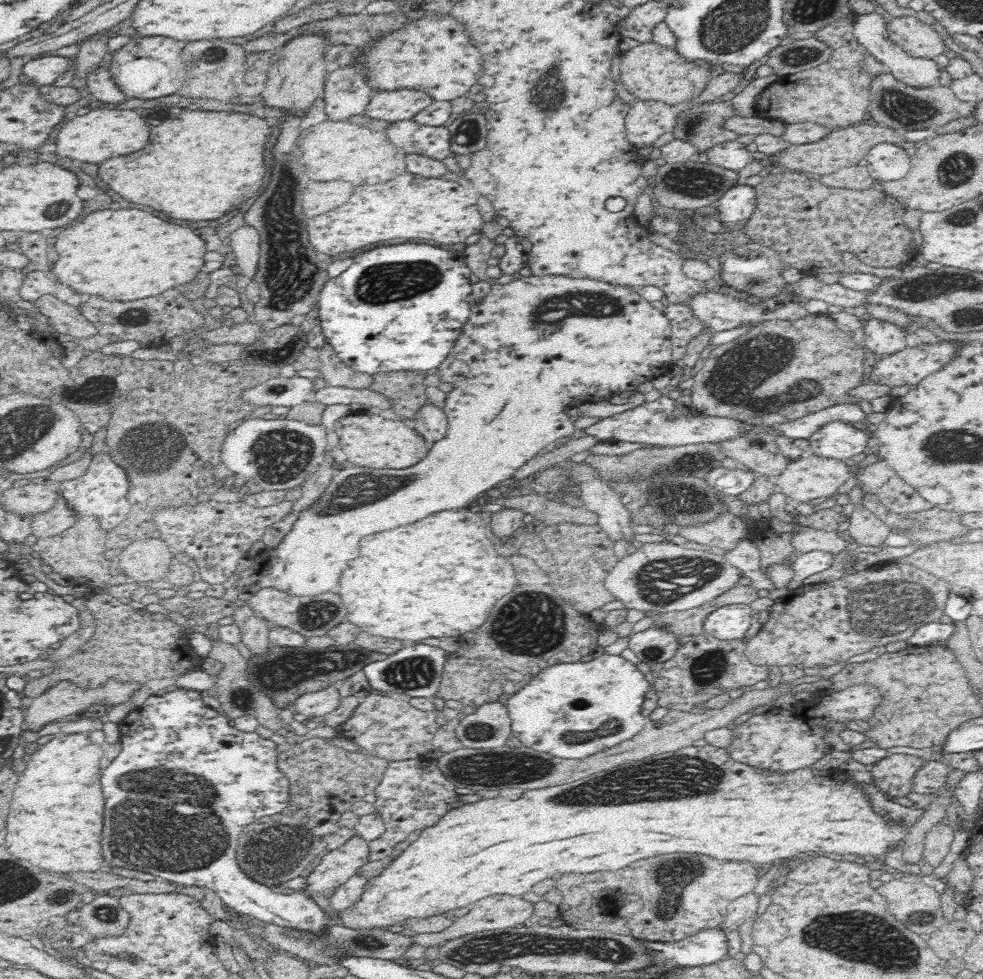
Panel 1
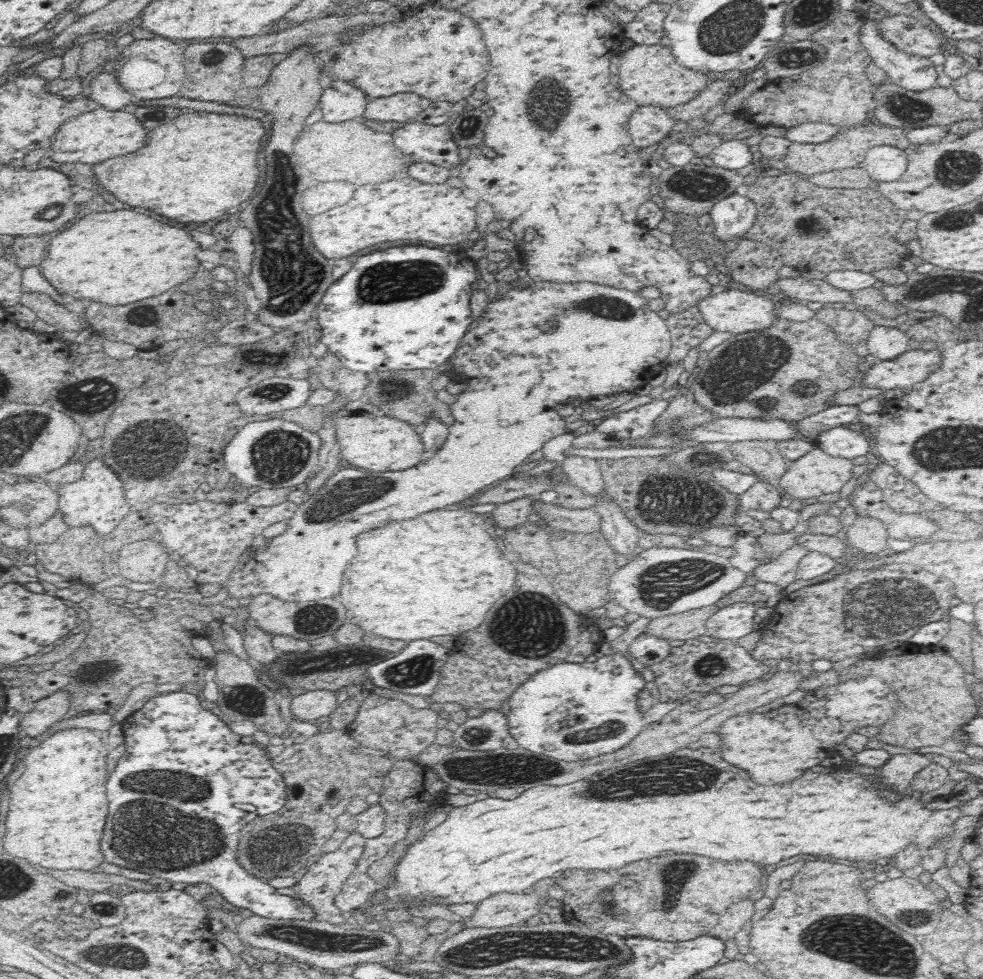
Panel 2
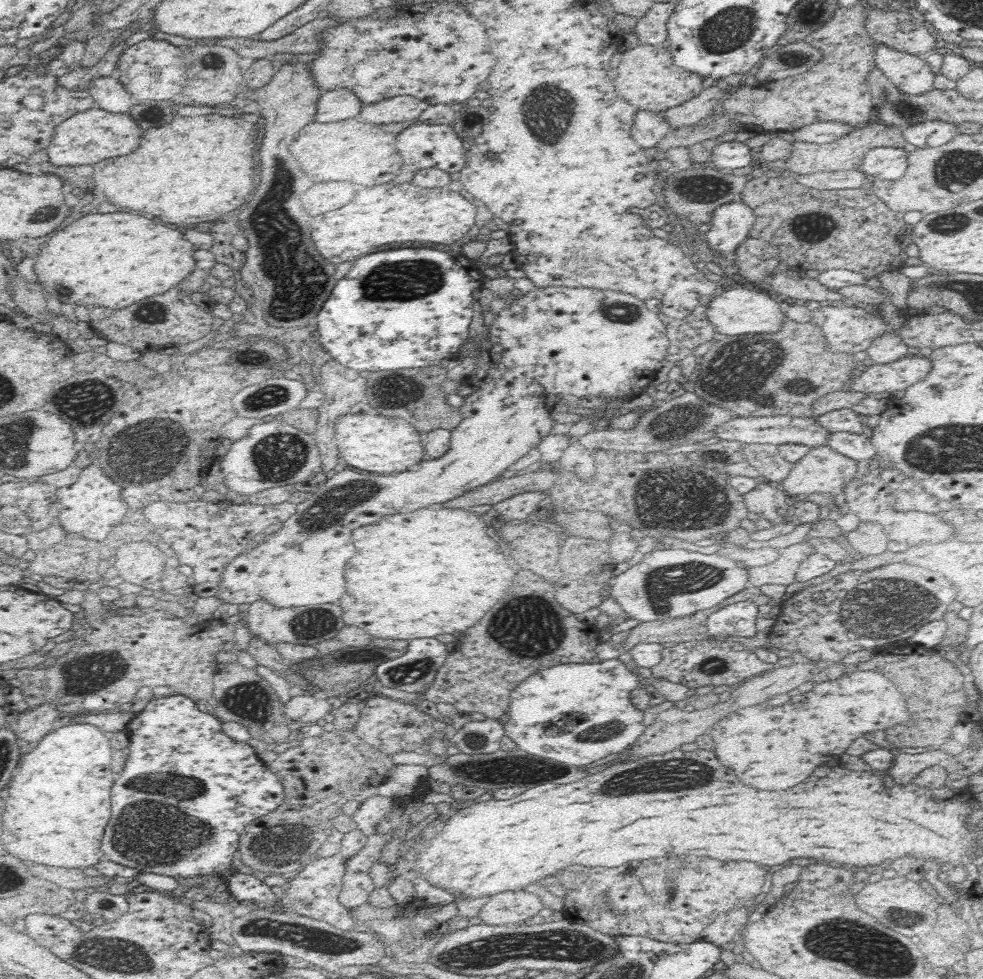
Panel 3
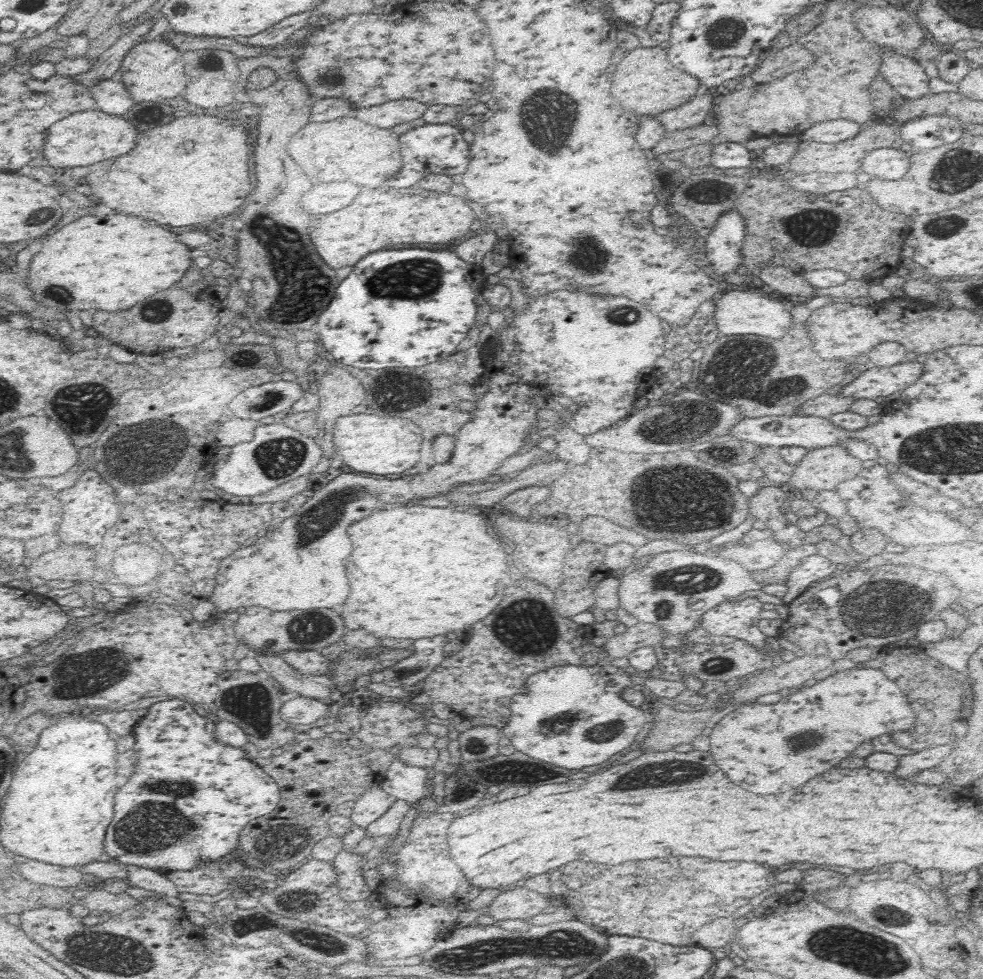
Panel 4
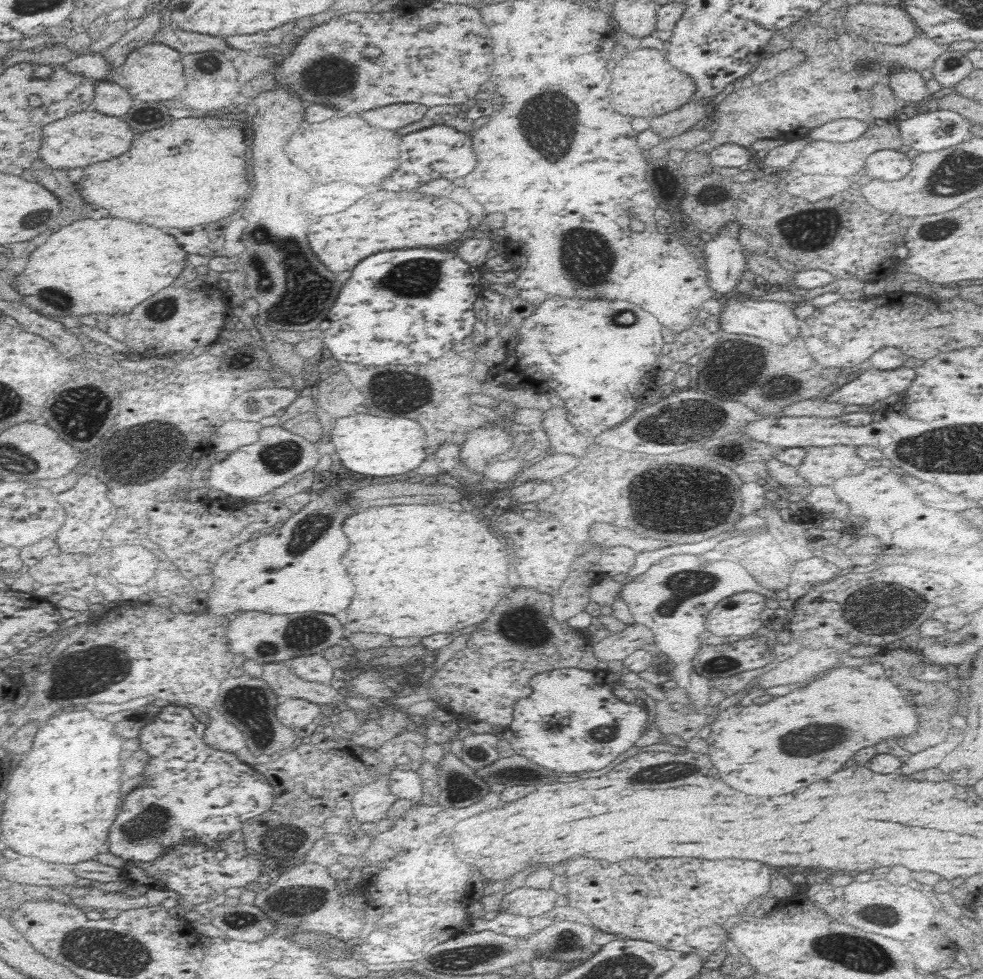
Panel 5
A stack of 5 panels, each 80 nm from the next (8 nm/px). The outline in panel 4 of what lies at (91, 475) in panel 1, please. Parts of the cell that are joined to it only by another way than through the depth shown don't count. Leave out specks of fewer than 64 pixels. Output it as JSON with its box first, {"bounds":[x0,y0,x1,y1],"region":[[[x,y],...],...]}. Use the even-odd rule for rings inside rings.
{"bounds":[58,472,121,547],"region":[[[84,472],[72,488],[58,492],[60,502],[64,504],[64,516],[59,523],[59,539],[66,545],[86,544],[89,547],[100,545],[105,532],[120,519],[121,508],[116,500],[114,488],[106,484],[98,472]]]}

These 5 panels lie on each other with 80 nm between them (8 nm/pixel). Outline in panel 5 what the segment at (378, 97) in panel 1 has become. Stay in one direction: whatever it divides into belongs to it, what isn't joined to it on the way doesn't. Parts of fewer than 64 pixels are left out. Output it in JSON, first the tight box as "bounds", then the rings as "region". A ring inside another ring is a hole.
{"bounds":[362,103,429,130],"region":[[[416,103],[394,104],[378,110],[362,111],[362,118],[370,126],[378,126],[384,130],[396,130],[424,118],[429,107]]]}

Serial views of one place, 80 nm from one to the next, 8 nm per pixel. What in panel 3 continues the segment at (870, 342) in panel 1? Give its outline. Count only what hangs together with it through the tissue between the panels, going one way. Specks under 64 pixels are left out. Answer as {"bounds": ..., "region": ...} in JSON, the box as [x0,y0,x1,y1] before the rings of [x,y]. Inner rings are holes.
{"bounds":[866,333,911,365],"region":[[[884,333],[878,337],[866,350],[868,363],[885,365],[911,353],[908,345],[896,333]]]}

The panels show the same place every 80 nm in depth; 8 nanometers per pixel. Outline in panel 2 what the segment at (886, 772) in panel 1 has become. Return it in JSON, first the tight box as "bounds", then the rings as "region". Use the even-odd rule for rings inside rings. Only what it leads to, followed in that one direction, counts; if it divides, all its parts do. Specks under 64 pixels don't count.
{"bounds":[878,754,932,790],"region":[[[895,754],[885,765],[881,766],[878,778],[894,790],[904,790],[912,786],[915,774],[932,763],[928,754]]]}

